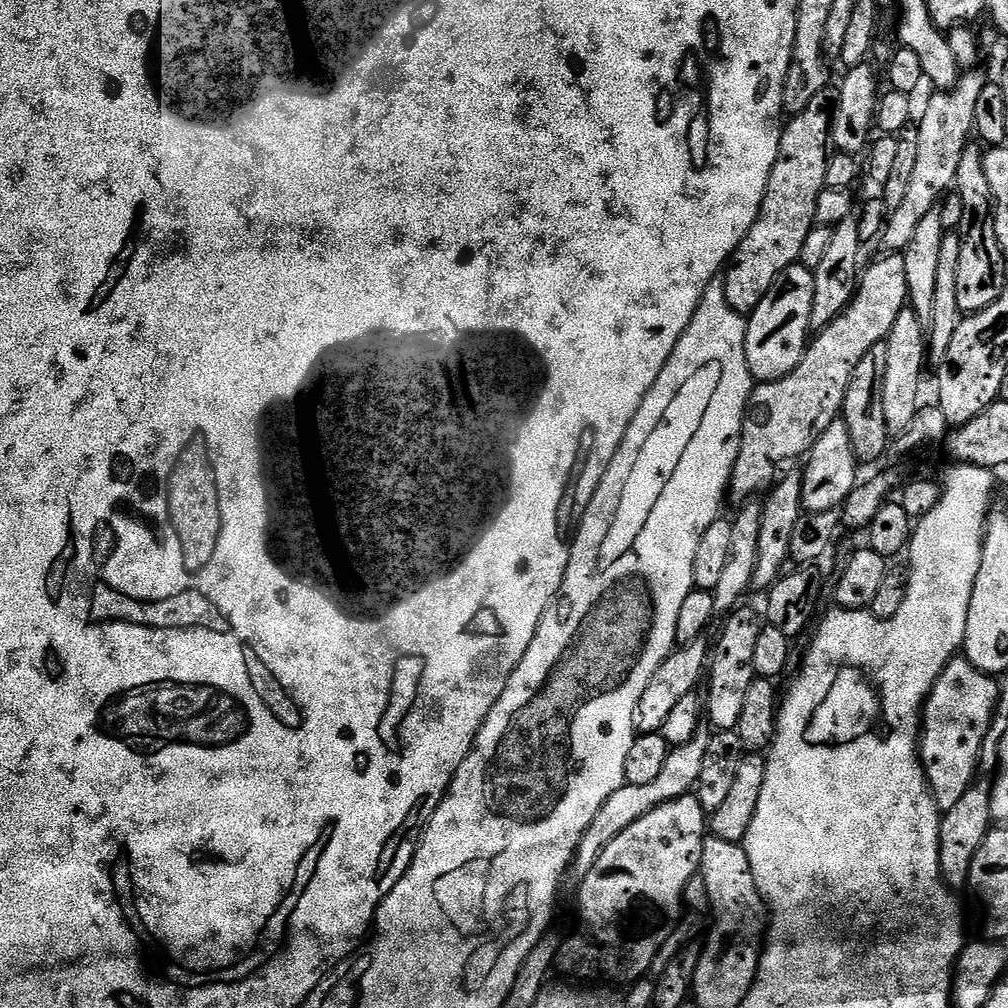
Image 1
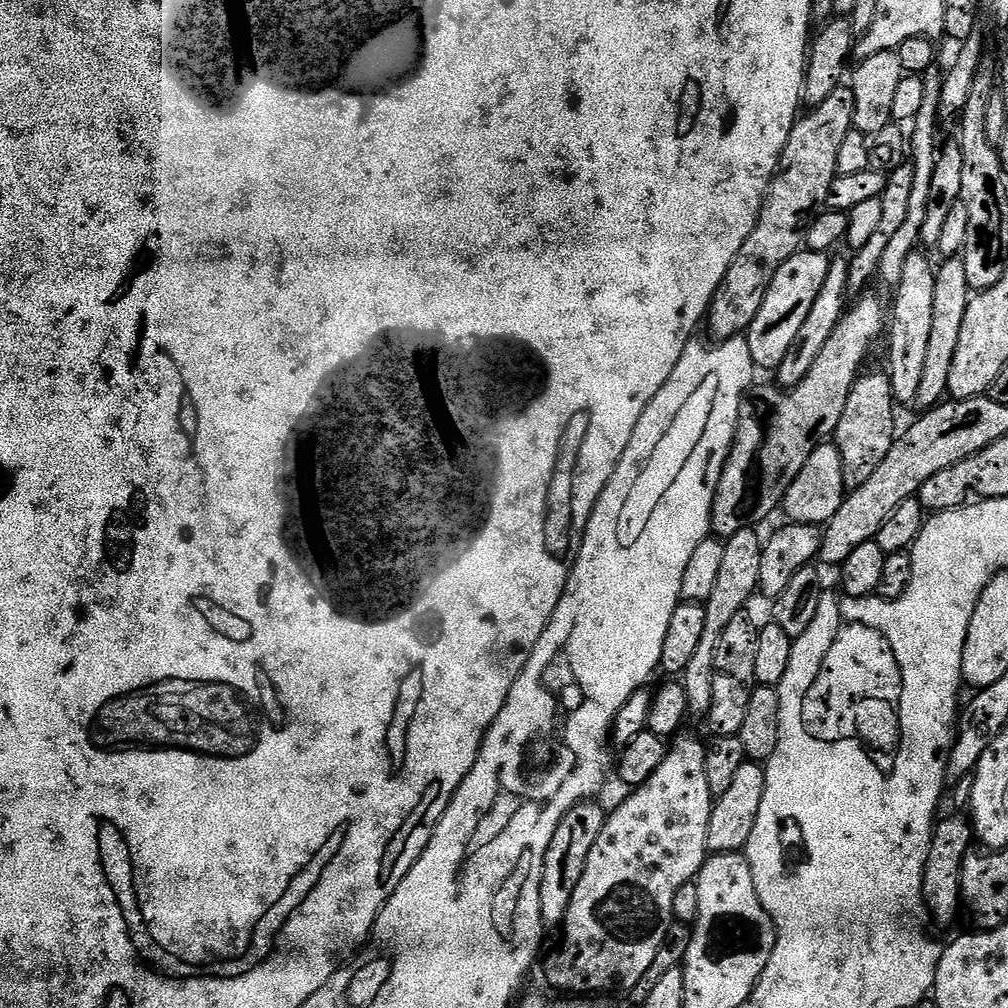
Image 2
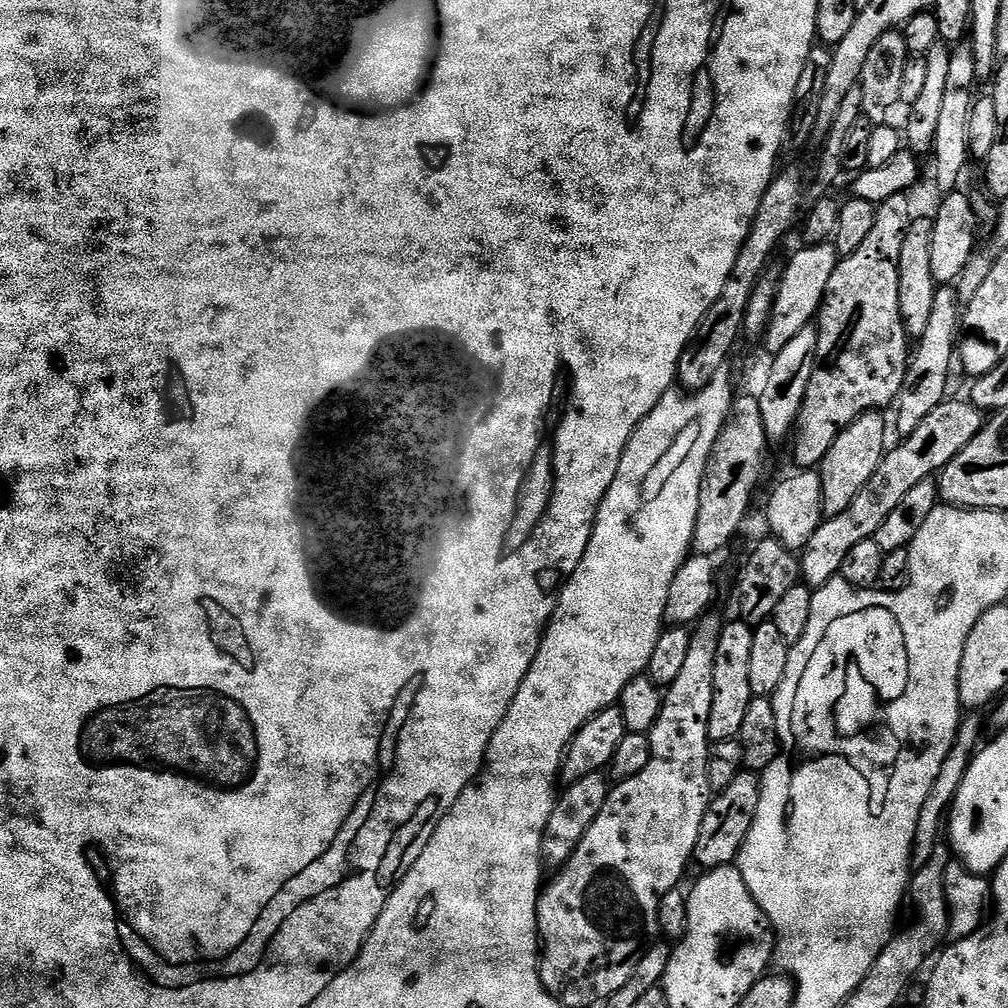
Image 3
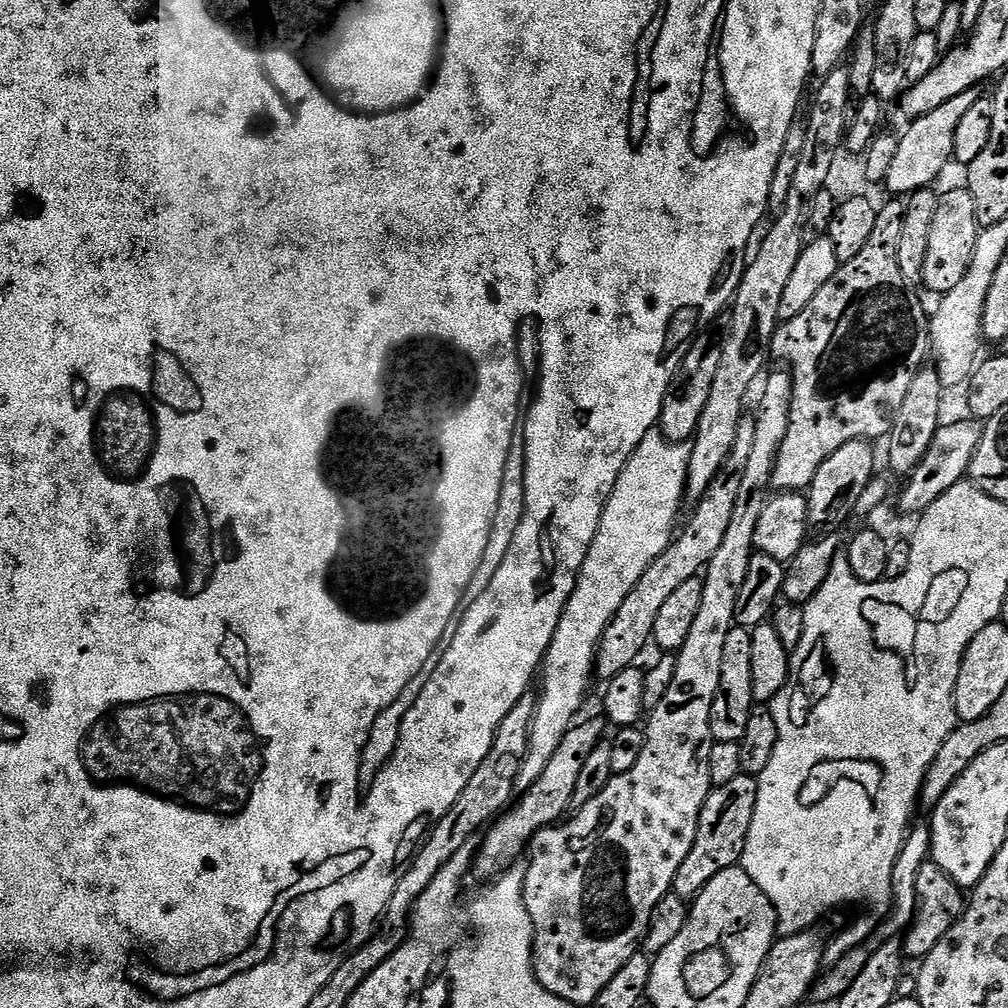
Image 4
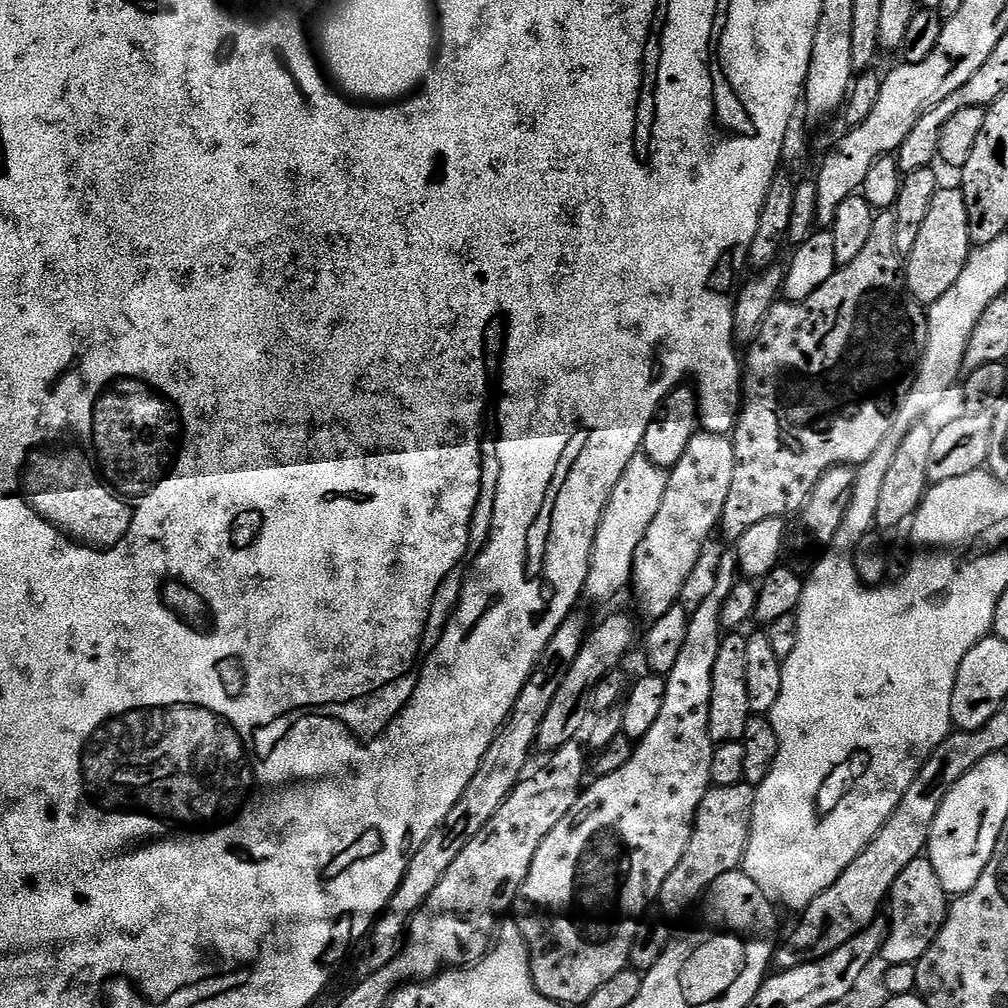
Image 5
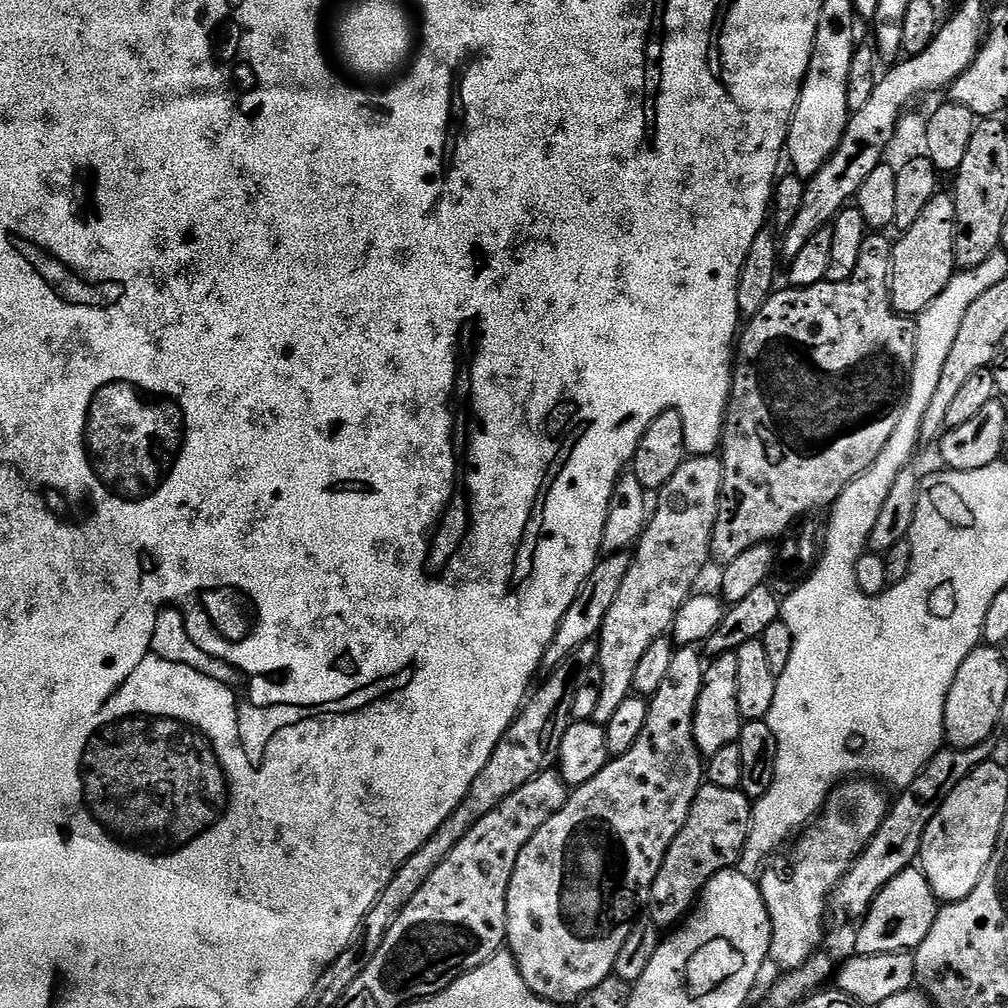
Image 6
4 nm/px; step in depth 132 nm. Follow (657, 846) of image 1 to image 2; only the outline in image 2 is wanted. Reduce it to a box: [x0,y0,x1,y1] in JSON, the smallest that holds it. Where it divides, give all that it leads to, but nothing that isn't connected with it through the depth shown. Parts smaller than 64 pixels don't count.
[544,735,714,998]

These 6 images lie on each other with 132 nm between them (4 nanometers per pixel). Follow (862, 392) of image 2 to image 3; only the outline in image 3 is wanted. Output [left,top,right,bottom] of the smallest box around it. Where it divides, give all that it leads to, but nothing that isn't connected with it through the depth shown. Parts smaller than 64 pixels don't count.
[818,411,888,517]

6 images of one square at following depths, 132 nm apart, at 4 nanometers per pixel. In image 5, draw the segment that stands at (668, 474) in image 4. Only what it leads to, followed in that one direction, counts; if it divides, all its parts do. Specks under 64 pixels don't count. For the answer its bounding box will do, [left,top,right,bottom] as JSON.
[583,454,668,600]

